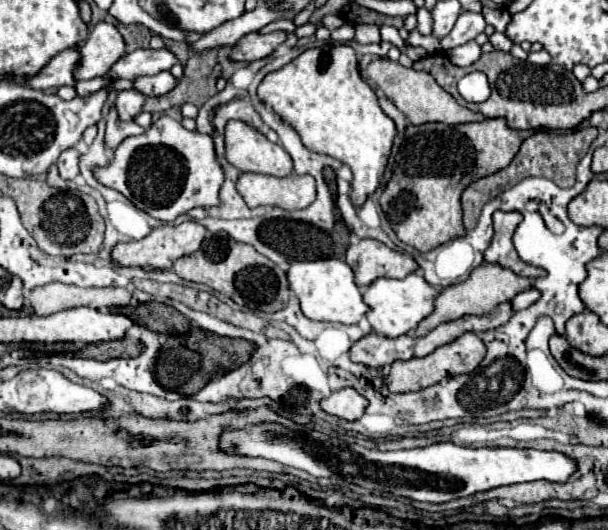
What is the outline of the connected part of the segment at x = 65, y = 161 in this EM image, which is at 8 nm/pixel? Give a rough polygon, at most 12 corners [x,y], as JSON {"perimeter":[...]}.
{"perimeter":[[68,148],[58,158],[60,176],[74,180],[78,176],[80,152]]}

